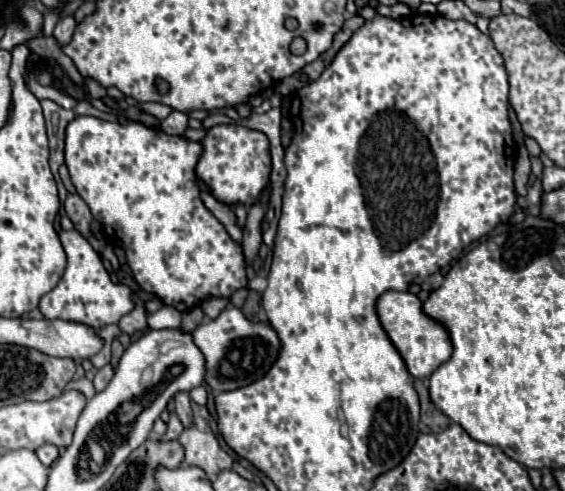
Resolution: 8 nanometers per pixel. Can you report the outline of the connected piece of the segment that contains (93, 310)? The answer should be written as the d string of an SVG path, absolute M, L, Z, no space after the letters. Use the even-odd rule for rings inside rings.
M77 230L61 232L59 234L61 244L67 252L67 268L59 284L47 292L41 302L39 310L45 318L65 318L67 322L81 322L85 326L91 326L99 330L107 324L117 324L121 316L129 314L133 310L131 290L123 284L113 284L109 278L109 272L103 268L99 254L91 248L91 244L85 240L85 236Z

